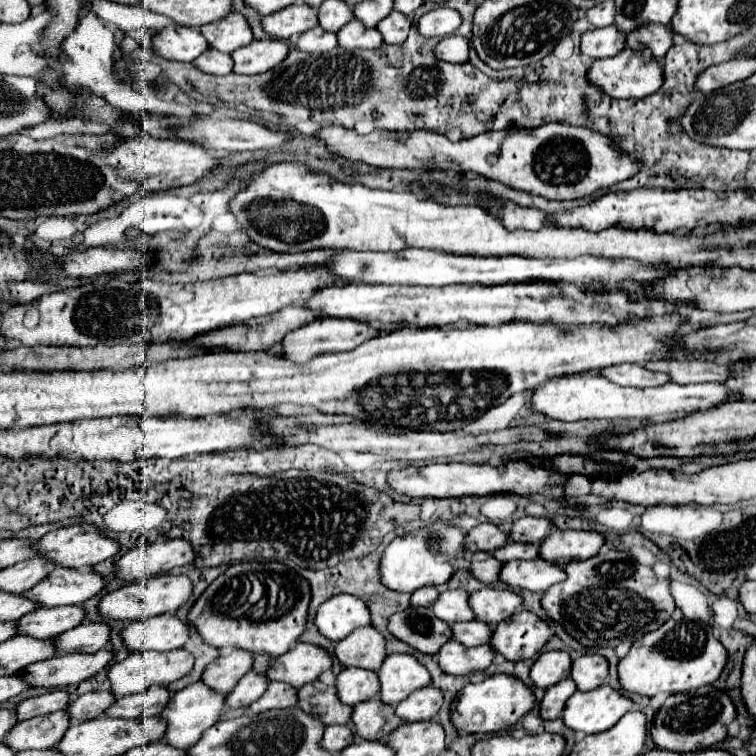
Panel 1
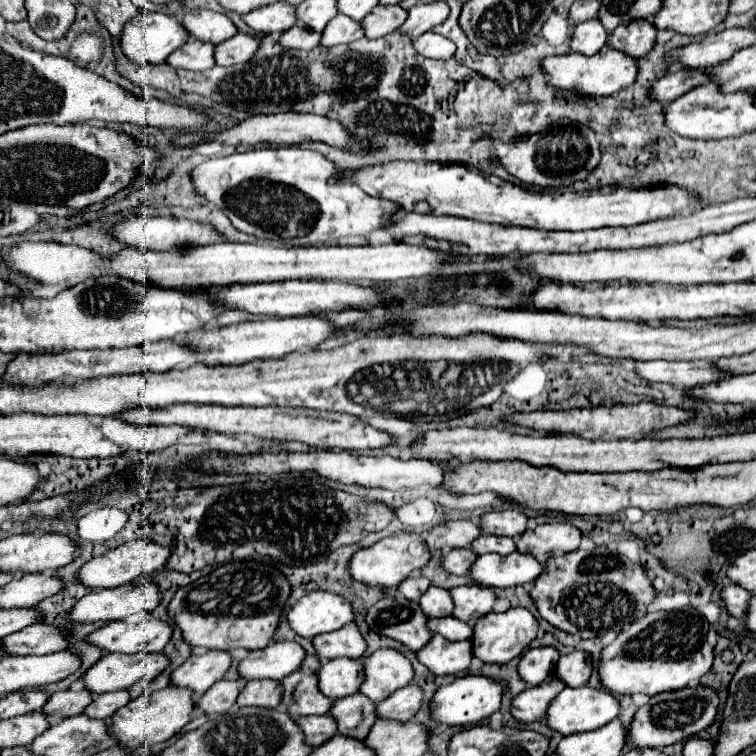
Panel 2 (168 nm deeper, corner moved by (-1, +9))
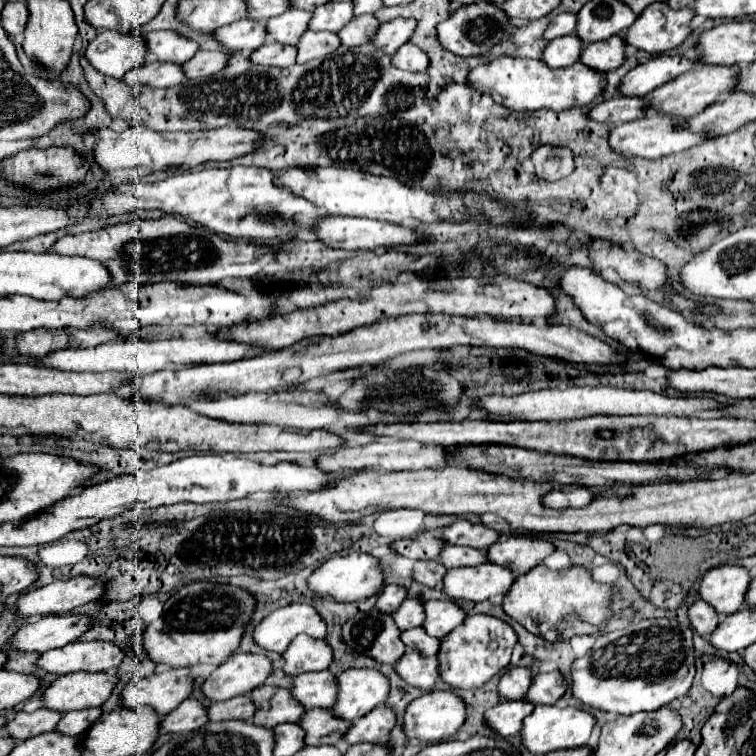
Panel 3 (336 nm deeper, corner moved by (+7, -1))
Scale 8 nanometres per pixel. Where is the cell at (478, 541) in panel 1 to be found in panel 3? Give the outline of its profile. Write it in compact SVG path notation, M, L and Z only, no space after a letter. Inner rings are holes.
M424 530L416 538L394 542L392 544L392 550L396 554L406 556L406 558L412 558L412 560L436 560L440 556L440 550L444 550L444 546L446 546L446 542L440 536Z

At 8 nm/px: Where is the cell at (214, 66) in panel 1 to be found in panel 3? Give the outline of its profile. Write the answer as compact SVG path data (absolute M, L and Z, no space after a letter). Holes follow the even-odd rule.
M148 62L130 70L124 78L130 86L152 86L152 88L168 88L180 82L186 82L184 68L174 62Z

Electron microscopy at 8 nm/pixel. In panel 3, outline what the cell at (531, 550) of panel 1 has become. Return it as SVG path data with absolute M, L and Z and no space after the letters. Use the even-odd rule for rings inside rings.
M446 546L440 554L440 562L446 568L460 568L460 566L480 566L488 562L486 550L472 550L466 546Z

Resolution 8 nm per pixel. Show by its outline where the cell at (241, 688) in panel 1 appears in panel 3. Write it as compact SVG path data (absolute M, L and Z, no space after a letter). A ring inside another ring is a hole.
M196 698L184 700L176 710L172 710L162 720L162 728L172 734L198 730L204 724L208 724L208 708Z

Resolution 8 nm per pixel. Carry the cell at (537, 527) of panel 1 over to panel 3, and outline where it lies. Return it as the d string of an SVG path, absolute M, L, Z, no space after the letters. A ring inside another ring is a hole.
M456 520L444 532L444 540L448 544L470 546L470 548L478 548L478 550L486 550L498 538L500 538L500 532L496 532L494 528L488 528L488 526L480 524L480 522L472 524L468 520Z

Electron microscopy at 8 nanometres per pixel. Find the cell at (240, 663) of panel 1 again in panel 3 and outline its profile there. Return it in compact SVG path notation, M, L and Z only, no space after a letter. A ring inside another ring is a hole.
M168 668L148 678L132 680L122 696L128 708L152 706L160 716L166 716L192 694L192 688L194 678L188 668Z

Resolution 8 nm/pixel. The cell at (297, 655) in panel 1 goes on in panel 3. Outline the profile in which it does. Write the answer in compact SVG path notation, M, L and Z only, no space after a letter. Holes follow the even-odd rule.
M234 654L228 662L220 664L204 682L202 690L210 700L228 700L234 696L242 696L252 692L256 686L262 686L266 678L272 674L272 660L262 654Z

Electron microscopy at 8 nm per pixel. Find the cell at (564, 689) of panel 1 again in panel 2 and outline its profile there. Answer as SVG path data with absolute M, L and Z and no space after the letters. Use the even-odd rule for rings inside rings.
M544 680L544 684L526 688L512 700L512 716L518 722L534 722L540 720L546 714L548 704L554 700L554 696L564 688L560 680Z

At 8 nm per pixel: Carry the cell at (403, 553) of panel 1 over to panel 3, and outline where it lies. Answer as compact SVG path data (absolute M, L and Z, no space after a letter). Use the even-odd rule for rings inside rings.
M350 552L348 556L332 556L308 580L310 590L318 594L328 594L338 602L356 602L376 596L382 590L382 584L384 574L380 568L380 560L376 560L370 554L358 554L358 552Z

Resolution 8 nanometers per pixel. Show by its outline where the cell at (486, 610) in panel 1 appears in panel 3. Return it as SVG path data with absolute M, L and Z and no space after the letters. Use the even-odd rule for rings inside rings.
M428 600L424 602L424 608L426 620L422 626L430 636L436 638L444 638L466 618L466 610L456 600Z

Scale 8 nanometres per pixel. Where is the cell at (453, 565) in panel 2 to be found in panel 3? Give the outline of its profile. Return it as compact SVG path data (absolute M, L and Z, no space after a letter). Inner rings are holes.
M418 560L414 564L414 572L412 572L412 578L420 584L426 584L430 588L436 588L442 580L444 580L444 574L448 570L444 566L440 566L440 562L424 562L424 560Z

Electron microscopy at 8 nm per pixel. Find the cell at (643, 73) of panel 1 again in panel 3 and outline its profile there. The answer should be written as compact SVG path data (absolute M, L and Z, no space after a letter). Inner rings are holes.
M496 58L488 64L482 64L470 72L470 82L476 90L482 94L490 96L496 104L502 104L510 110L540 110L540 108L550 108L550 110L566 110L566 108L584 108L590 102L594 102L596 96L600 96L606 88L606 72L602 70L592 70L590 66L584 66L582 62L576 62L574 66L568 68L556 68L552 70L550 66L544 66L542 60L524 60L524 58Z

